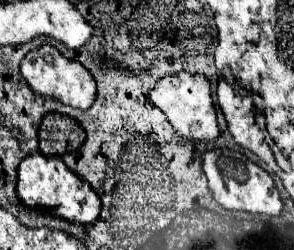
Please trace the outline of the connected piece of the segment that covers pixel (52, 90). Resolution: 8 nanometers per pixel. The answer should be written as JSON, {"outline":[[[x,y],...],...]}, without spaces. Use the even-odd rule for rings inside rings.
{"outline":[[[42,44],[40,48],[32,50],[26,54],[26,58],[20,64],[20,74],[22,78],[30,84],[30,88],[36,94],[44,94],[44,96],[56,96],[58,100],[62,100],[64,104],[70,104],[74,108],[82,108],[88,110],[90,104],[96,98],[96,80],[90,74],[88,68],[84,68],[80,62],[66,58],[58,48],[50,46],[50,44]],[[46,54],[54,54],[54,64],[48,64],[44,60]]]}

